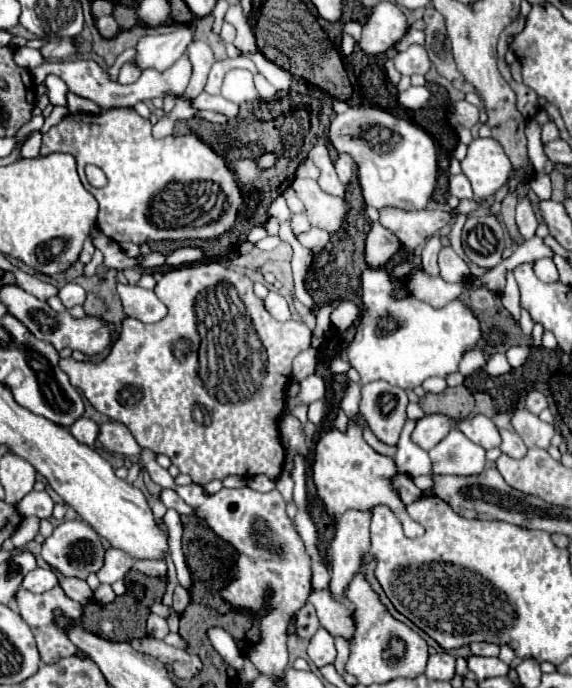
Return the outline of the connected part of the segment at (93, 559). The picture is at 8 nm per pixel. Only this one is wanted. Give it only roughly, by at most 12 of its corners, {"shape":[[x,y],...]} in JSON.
{"shape":[[63,521],[41,557],[65,577],[103,567],[105,547],[85,521]]}

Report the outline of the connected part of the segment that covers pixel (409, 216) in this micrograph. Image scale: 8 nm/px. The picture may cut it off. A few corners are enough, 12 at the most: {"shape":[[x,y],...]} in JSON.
{"shape":[[379,209],[379,221],[409,251],[457,215]]}

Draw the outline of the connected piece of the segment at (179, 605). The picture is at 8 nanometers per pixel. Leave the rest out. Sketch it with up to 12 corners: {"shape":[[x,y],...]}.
{"shape":[[175,589],[177,613],[187,609],[191,597],[185,589]]}

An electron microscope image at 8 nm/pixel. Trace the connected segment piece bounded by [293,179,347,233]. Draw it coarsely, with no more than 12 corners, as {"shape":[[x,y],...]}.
{"shape":[[295,179],[313,227],[339,231],[347,203],[313,179]]}

